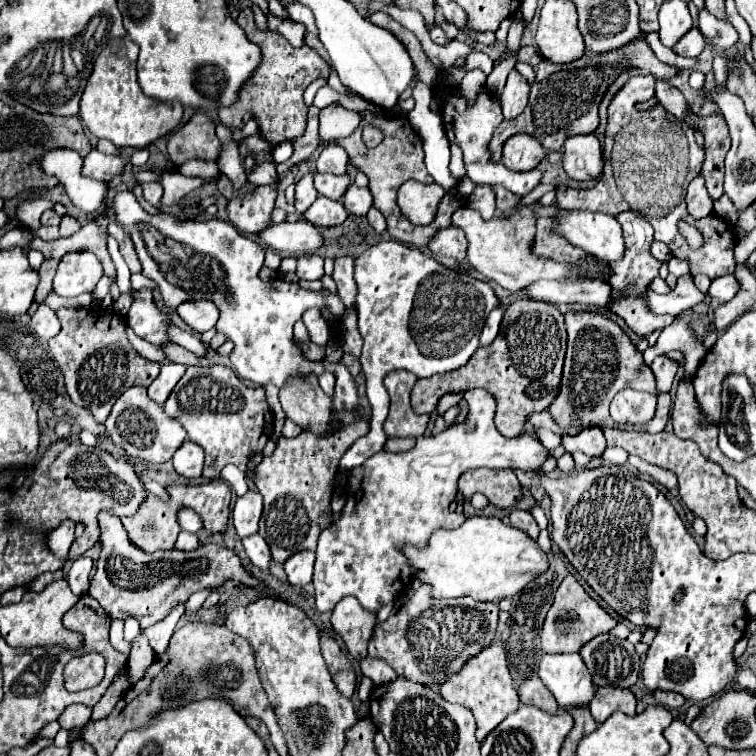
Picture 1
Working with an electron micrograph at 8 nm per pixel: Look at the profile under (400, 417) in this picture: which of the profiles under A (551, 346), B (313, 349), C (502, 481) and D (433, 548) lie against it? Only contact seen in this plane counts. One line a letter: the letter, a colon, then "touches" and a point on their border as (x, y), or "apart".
A: touches (410, 402)
B: apart
C: apart
D: apart

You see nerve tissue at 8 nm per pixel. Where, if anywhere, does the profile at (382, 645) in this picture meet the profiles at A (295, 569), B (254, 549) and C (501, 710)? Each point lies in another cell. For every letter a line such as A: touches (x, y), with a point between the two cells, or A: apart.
A: apart
B: apart
C: touches (465, 662)

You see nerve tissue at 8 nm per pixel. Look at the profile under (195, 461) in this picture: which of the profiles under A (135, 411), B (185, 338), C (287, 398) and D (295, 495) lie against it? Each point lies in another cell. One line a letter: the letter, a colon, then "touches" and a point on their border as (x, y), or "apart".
A: touches (177, 448)
B: apart
C: apart
D: apart

